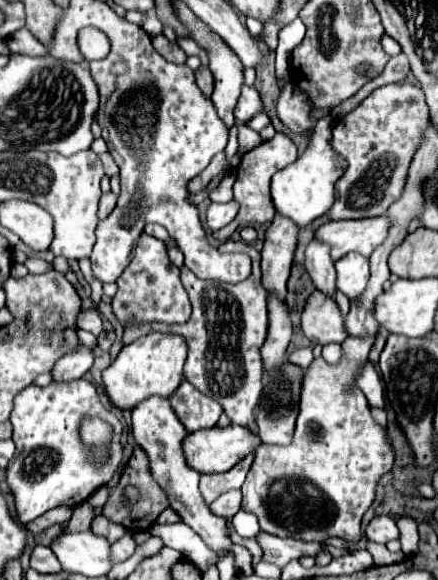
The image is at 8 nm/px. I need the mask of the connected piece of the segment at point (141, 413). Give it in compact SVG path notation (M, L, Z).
M151 396L151 398L143 400L143 402L139 402L131 410L131 414L133 414L133 436L135 436L137 444L149 456L153 478L161 486L165 486L165 492L167 492L169 502L171 502L171 508L181 516L181 520L187 526L191 526L203 538L203 542L209 548L213 548L213 552L217 552L219 558L223 558L233 548L233 542L231 542L227 526L225 526L227 520L213 516L211 510L207 508L205 500L201 498L201 492L199 492L201 474L187 466L185 454L183 454L183 440L187 438L189 432L185 430L185 426L177 418L177 414L175 414L175 410L171 406L171 400L163 398L163 396Z

